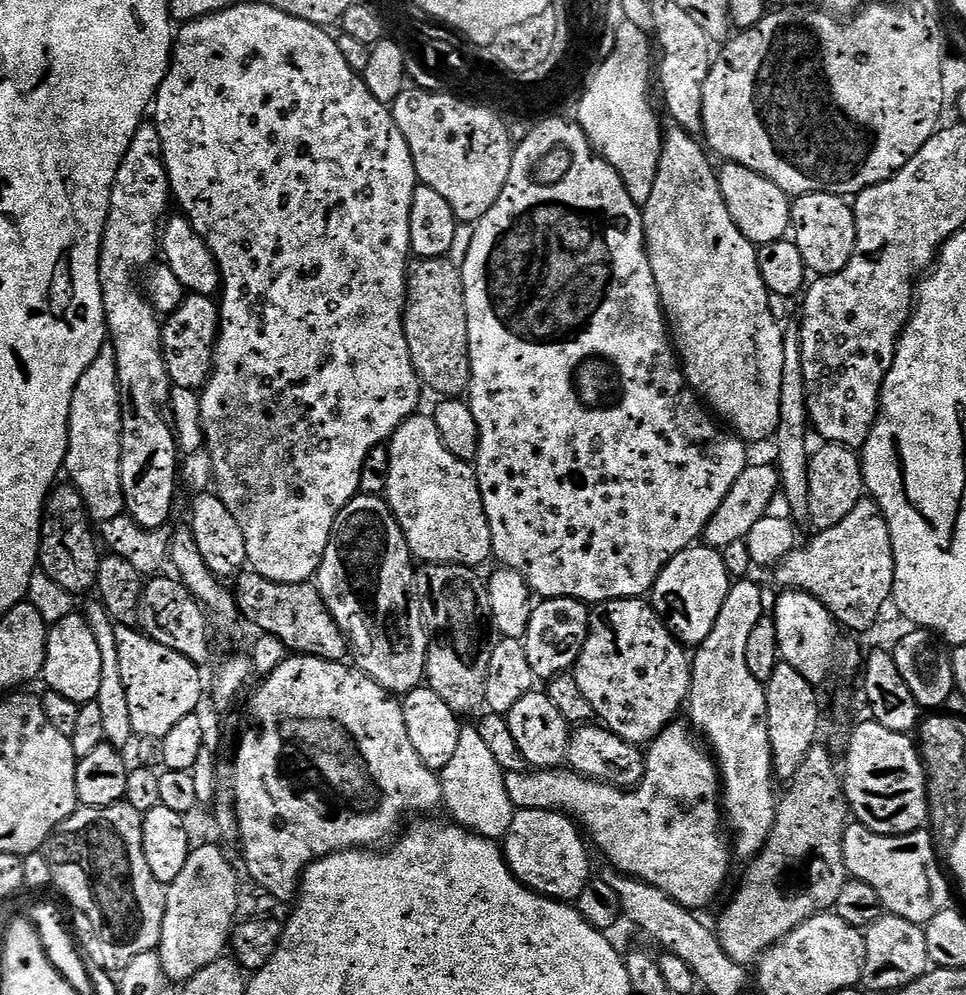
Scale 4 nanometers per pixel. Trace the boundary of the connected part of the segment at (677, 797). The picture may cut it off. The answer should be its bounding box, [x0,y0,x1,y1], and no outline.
[504,722,734,910]

